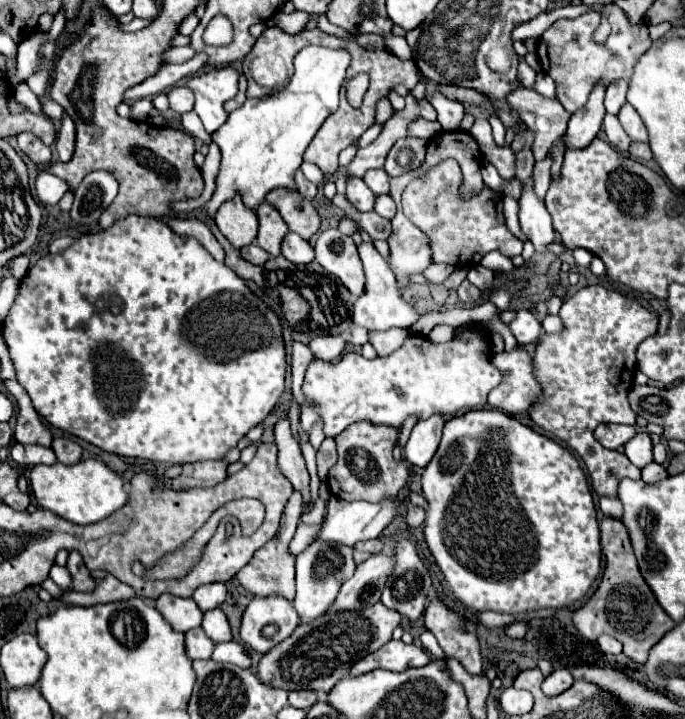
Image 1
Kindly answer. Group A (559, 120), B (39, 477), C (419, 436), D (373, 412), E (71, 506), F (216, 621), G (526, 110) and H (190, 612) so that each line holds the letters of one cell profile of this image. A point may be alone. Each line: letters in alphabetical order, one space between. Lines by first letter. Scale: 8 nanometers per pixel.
A G
B E
C
D
F
H

